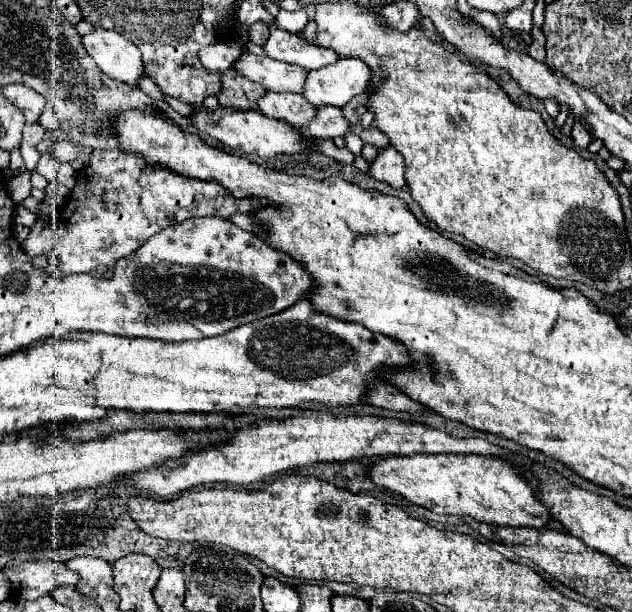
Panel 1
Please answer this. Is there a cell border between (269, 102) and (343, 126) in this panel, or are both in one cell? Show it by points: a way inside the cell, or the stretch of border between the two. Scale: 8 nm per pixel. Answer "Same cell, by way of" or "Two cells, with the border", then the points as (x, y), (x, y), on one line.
Two cells, with the border (304, 131), (307, 127), (307, 124), (311, 121), (311, 118), (314, 118), (314, 115), (316, 114), (316, 108)

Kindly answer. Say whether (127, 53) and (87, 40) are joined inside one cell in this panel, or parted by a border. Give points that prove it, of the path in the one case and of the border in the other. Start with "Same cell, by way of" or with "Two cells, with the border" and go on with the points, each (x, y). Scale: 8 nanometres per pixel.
Same cell, by way of (112, 50), (100, 46)

